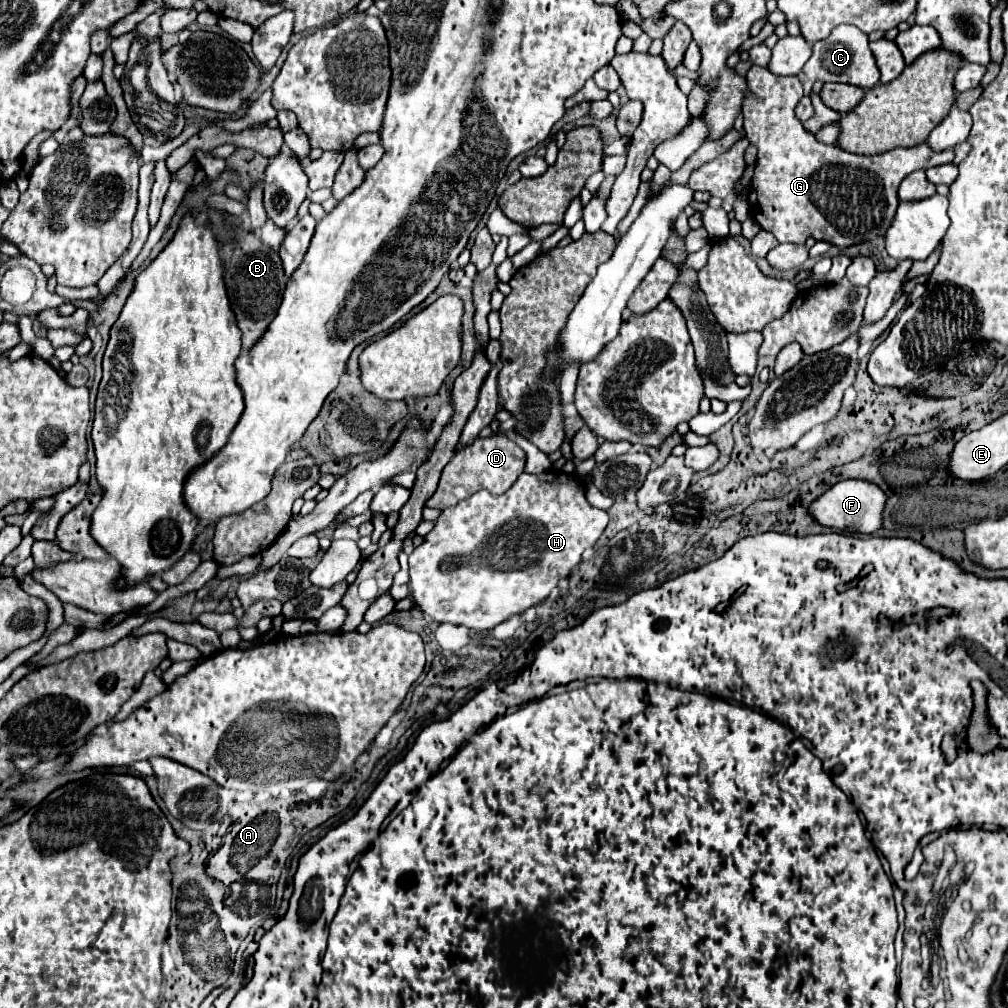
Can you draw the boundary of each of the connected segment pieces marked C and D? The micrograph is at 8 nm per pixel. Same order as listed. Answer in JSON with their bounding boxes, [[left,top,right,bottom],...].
[[802,25,880,95],[426,421,526,511]]

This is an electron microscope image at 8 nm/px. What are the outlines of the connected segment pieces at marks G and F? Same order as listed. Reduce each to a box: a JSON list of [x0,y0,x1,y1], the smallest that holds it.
[[742,65,954,249],[808,479,884,533]]

